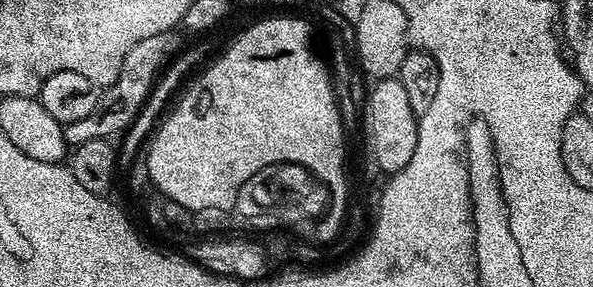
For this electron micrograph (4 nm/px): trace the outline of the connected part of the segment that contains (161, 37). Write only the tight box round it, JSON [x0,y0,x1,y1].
[63,30,181,149]

